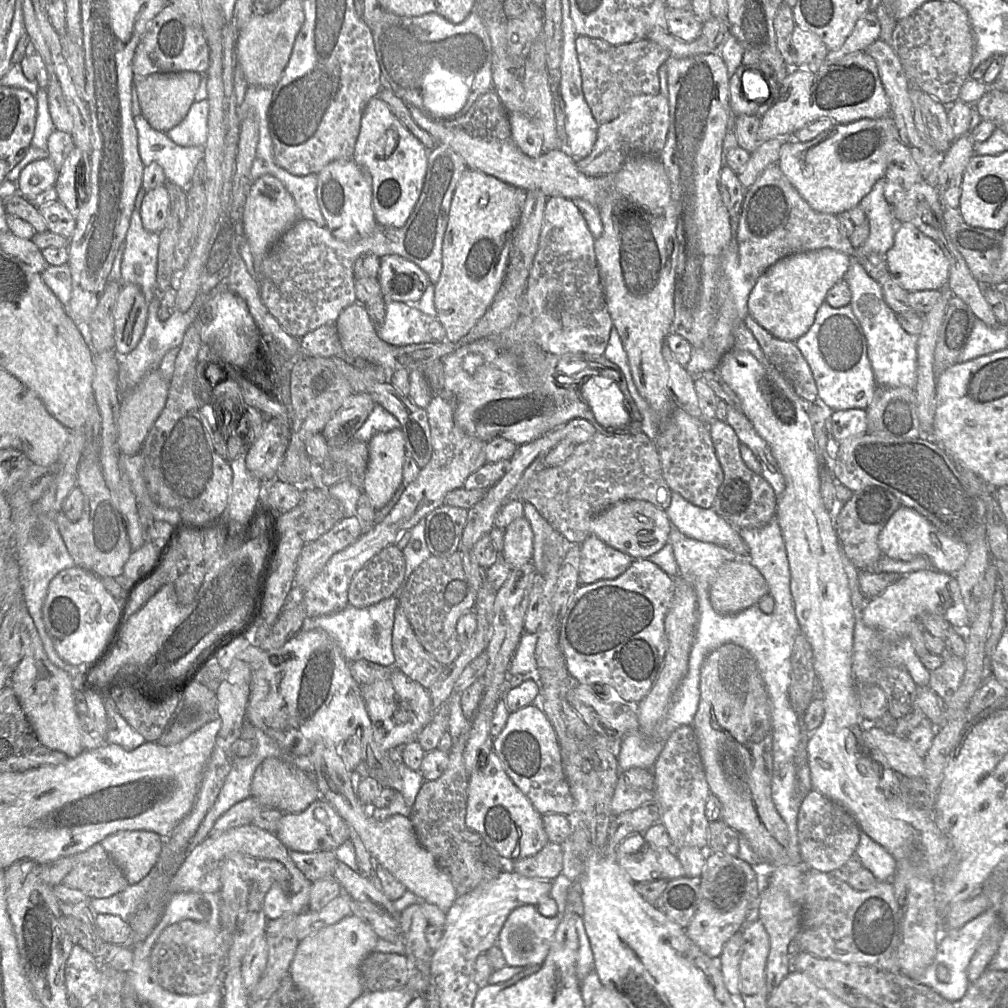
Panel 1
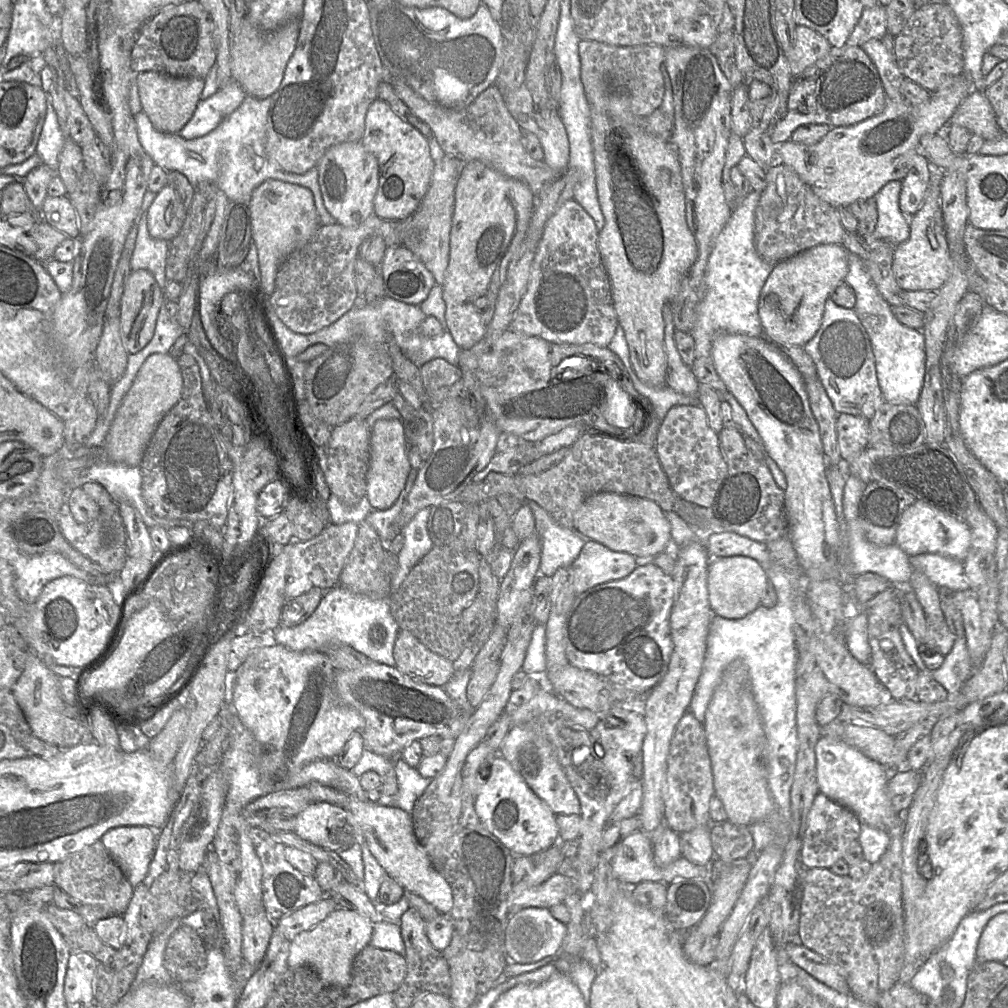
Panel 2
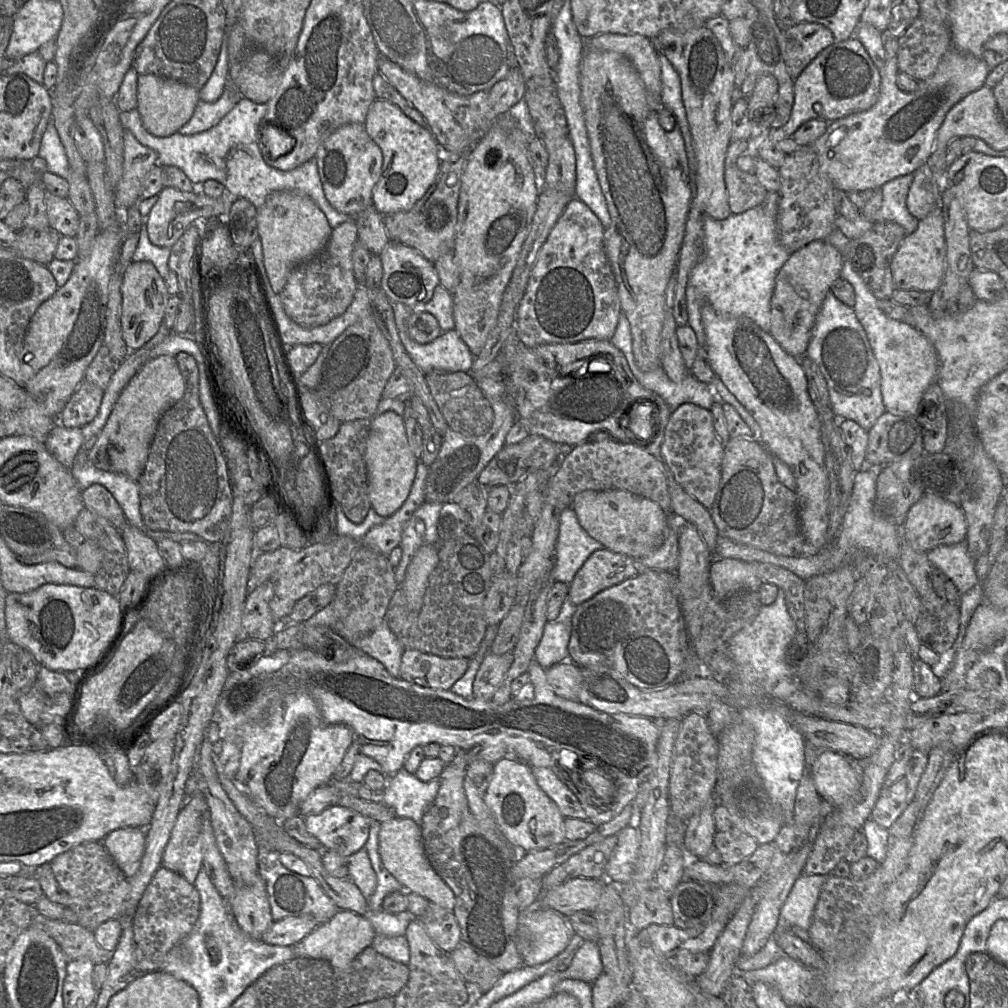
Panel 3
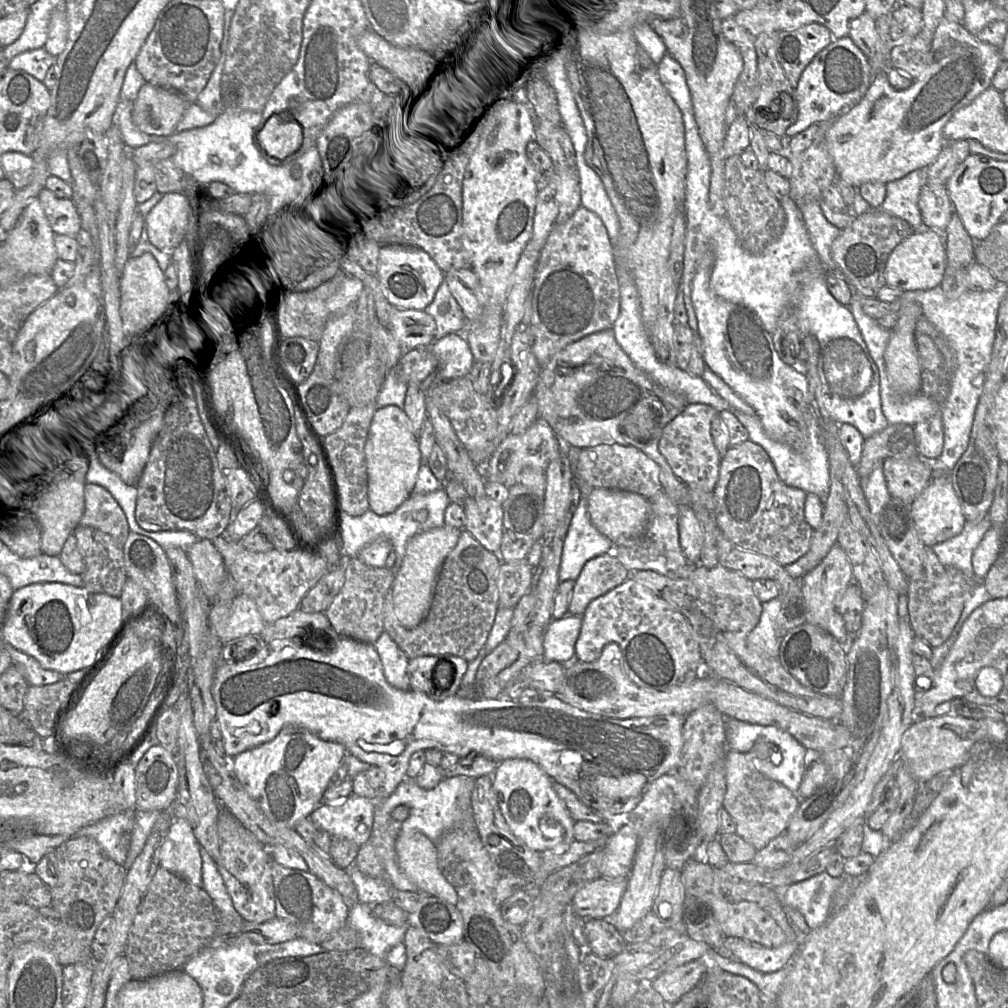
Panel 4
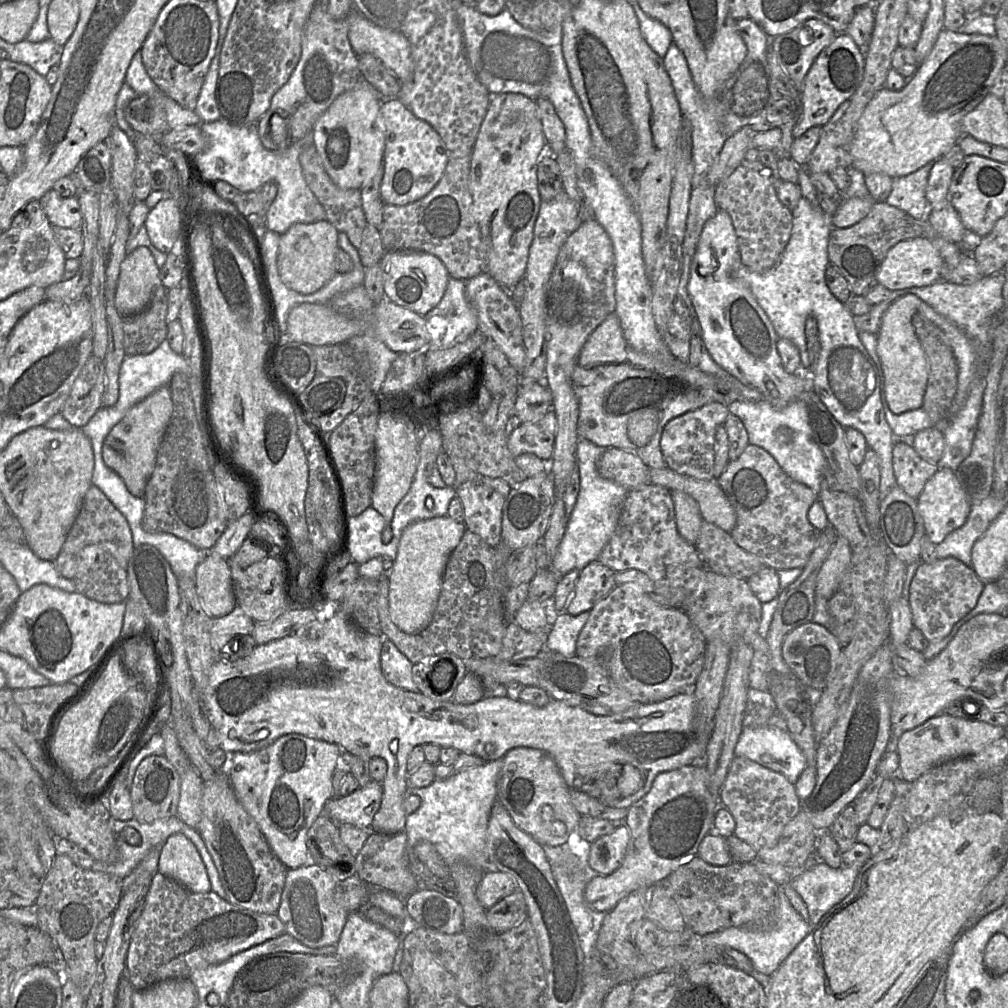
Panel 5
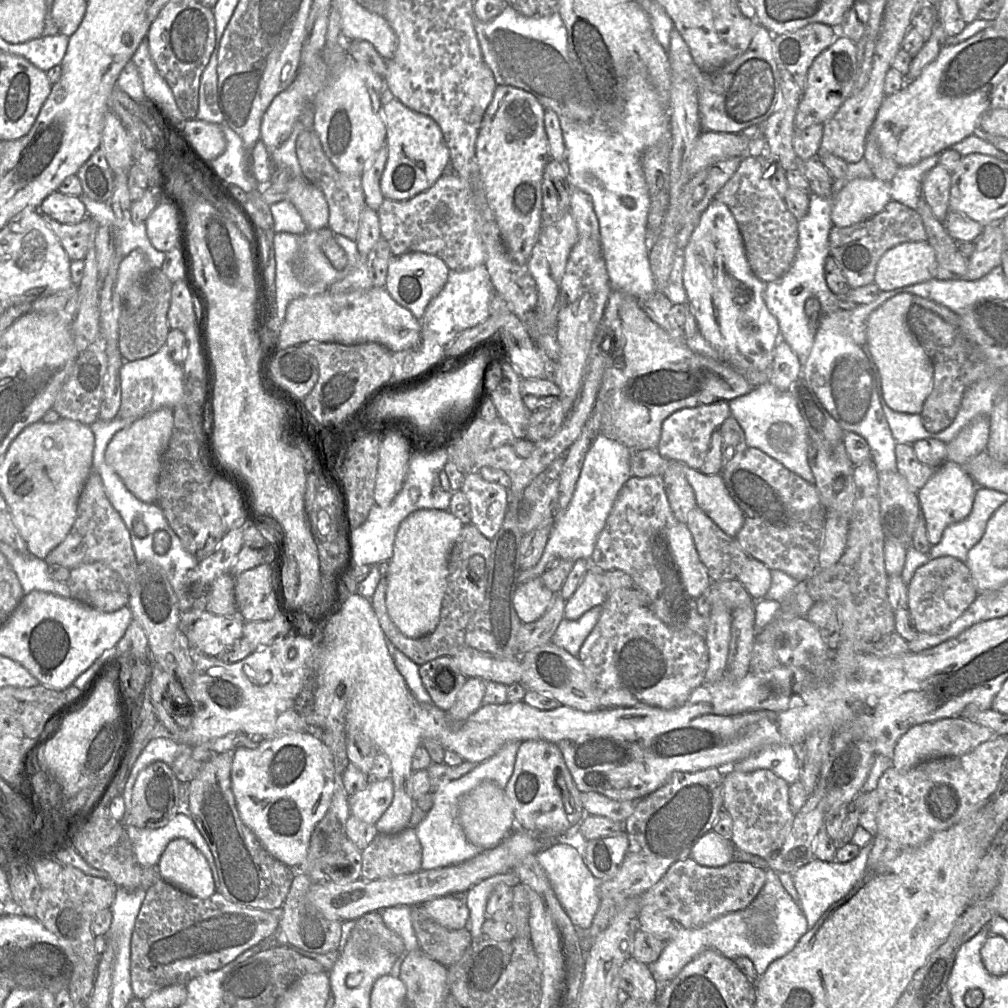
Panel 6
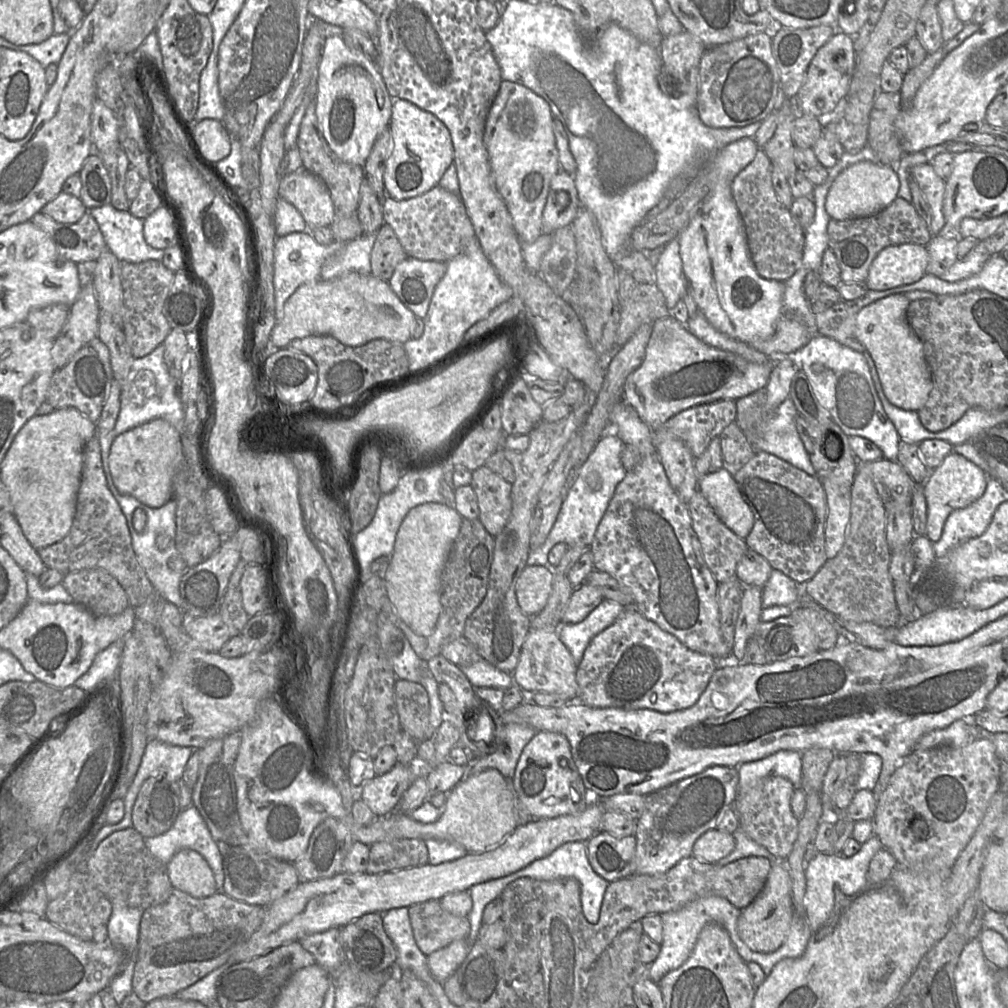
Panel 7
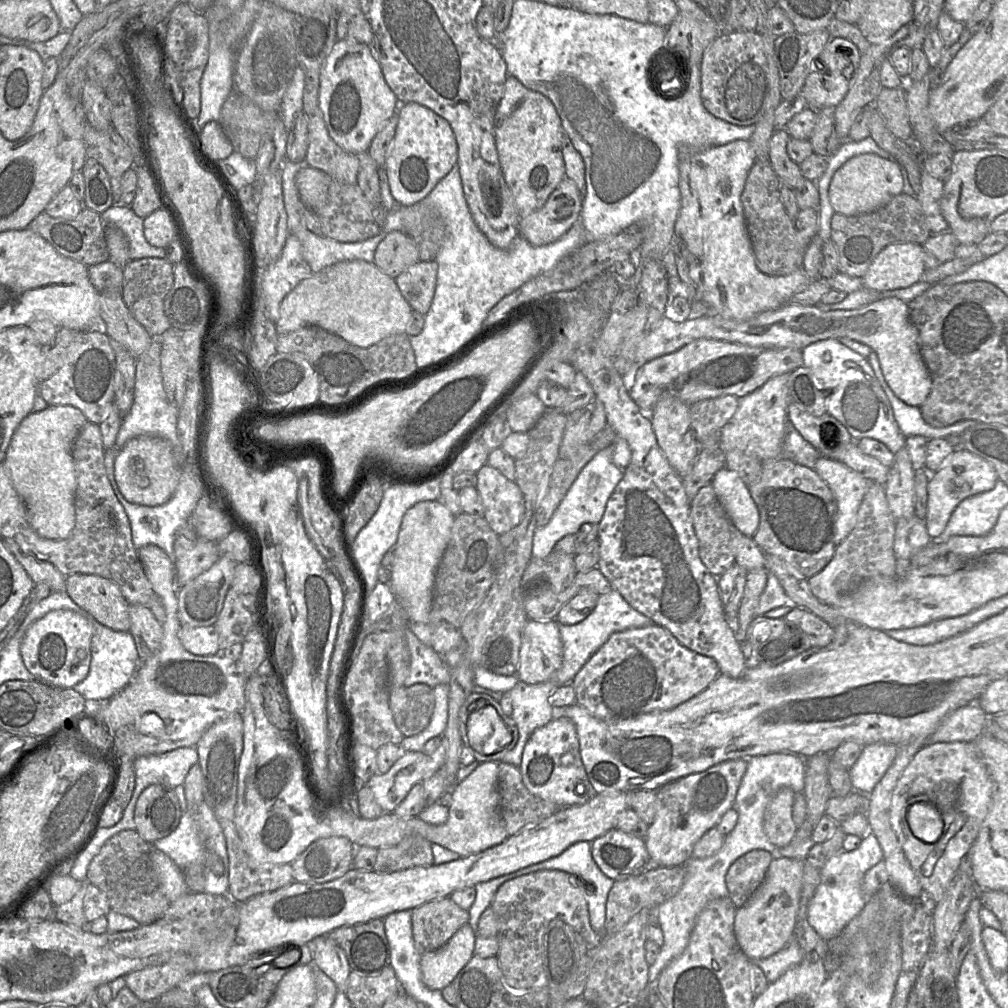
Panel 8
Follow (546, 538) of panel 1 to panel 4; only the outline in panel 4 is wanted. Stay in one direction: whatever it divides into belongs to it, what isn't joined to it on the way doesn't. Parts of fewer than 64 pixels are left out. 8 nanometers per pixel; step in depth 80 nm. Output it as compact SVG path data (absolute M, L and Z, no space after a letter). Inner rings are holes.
M578 480L581 498L567 530L559 567L559 580L575 581L590 559L612 553L613 542L601 534L591 523L588 515L588 496L593 487Z

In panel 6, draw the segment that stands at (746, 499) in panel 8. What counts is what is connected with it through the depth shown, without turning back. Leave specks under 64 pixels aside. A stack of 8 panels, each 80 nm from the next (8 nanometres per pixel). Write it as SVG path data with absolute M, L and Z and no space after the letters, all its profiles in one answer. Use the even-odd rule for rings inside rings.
M683 466L683 472L694 491L696 505L722 531L735 538L743 526L744 516L727 491L721 474L705 475L687 466Z

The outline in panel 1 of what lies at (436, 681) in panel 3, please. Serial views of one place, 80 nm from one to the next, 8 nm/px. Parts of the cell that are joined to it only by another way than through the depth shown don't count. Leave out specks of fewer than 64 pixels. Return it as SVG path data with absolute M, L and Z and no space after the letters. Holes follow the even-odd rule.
M403 609L395 610L392 631L395 667L426 689L438 680L444 665L428 653L416 637Z

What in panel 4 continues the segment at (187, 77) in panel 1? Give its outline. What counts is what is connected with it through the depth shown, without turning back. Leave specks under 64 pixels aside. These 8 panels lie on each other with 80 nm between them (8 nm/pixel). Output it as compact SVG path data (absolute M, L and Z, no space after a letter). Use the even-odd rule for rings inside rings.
M146 82L133 102L132 120L148 135L169 137L189 104L180 93Z

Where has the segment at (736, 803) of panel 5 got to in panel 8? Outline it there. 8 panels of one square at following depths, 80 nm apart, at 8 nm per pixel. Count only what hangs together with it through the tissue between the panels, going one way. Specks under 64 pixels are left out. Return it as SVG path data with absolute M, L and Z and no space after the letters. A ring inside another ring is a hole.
M781 788L764 812L764 831L777 848L790 844L797 830L792 814L794 796L795 793L790 788Z

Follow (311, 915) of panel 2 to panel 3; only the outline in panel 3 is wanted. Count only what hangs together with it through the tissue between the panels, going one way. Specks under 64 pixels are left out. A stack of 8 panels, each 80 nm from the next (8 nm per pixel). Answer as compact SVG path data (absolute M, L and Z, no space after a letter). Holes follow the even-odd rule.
M311 915L286 917L273 922L261 940L269 945L294 946L318 925Z

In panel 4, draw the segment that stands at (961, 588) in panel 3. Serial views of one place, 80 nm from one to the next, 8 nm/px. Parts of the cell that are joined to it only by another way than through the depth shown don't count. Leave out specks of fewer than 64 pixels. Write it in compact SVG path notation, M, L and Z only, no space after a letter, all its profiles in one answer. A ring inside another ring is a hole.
M989 517L978 523L966 521L959 534L934 545L932 550L944 567L953 566L967 578L975 579L972 555L991 527L992 523Z

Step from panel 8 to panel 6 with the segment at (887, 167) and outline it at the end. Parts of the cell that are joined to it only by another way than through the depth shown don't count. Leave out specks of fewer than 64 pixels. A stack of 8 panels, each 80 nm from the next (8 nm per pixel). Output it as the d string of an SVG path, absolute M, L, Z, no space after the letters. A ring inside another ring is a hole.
M873 176L848 182L834 199L833 225L852 226L879 213L891 201L890 189L891 182Z

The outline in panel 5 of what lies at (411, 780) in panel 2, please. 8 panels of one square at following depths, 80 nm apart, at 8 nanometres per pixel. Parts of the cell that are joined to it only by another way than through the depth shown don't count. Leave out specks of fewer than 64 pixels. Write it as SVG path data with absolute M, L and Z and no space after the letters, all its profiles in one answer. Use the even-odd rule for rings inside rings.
M503 759L485 761L479 766L475 766L459 772L446 779L439 779L427 787L408 787L408 795L417 795L421 799L419 808L410 815L407 815L404 832L407 835L407 855L410 870L414 876L427 884L436 884L437 880L432 877L428 869L416 857L413 847L421 840L431 842L440 858L446 866L450 867L458 863L468 863L479 866L485 871L491 870L490 861L486 850L486 834L488 820L493 803L497 800L497 779L503 766Z

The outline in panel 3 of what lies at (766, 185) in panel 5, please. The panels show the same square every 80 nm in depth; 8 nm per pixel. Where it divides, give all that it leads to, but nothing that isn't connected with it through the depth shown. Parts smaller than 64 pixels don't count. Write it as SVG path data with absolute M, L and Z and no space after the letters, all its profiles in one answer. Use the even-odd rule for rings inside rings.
M732 140L725 159L724 181L732 214L758 206L768 195L754 172L744 172L737 166L738 158L747 152L752 152L749 142Z

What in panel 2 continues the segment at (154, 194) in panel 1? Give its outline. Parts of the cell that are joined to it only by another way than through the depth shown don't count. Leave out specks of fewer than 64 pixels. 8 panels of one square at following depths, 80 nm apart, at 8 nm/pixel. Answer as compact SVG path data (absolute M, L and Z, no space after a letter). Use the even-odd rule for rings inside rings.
M166 184L147 211L147 229L151 237L170 242L180 232L187 207L176 191Z

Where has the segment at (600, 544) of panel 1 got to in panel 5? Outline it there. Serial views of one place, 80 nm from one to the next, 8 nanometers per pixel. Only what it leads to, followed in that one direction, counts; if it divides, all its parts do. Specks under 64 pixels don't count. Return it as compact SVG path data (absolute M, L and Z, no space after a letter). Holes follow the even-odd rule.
M598 560L592 561L580 571L574 592L563 612L577 616L590 611L615 586L615 572Z

